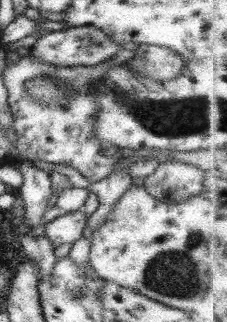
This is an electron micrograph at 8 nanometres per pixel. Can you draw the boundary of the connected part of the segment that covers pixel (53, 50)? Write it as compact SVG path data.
M83 25L44 33L35 39L31 53L33 57L58 68L63 66L92 66L111 57L120 47L123 45L109 41L102 30L91 25Z

